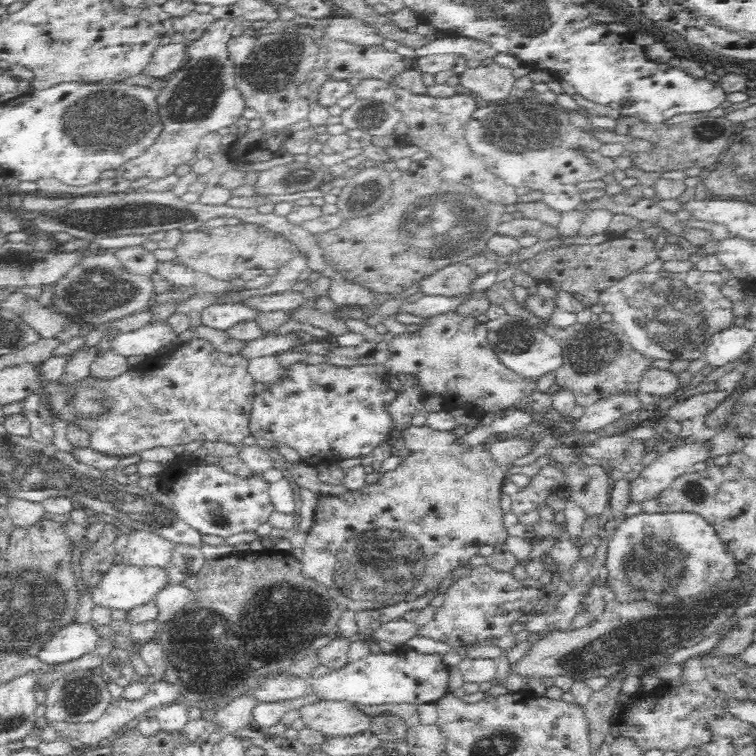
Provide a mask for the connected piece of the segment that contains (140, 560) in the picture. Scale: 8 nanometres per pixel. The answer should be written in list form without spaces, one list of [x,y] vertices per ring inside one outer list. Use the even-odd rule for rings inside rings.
[[[129,531],[123,550],[123,562],[128,566],[152,567],[168,571],[172,568],[175,544],[153,532]]]

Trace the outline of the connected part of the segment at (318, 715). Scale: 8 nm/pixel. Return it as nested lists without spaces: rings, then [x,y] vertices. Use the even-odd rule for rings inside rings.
[[[346,701],[304,704],[301,717],[306,726],[334,738],[354,738],[372,726],[372,718],[366,712]]]

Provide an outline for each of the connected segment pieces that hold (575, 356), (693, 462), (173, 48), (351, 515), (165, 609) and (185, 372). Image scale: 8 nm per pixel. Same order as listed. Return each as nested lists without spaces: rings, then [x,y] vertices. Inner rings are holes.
[[[540,322],[540,328],[560,343],[564,352],[564,364],[556,372],[555,383],[559,390],[567,390],[575,403],[586,408],[598,400],[612,396],[639,396],[640,377],[646,367],[652,366],[652,359],[630,350],[620,327],[614,322],[574,323],[567,327]]]
[[[684,441],[676,448],[658,456],[642,469],[642,472],[629,480],[629,502],[644,502],[660,494],[669,487],[674,477],[704,465],[708,458],[705,443]]]
[[[185,42],[159,45],[158,50],[154,52],[154,58],[150,60],[143,74],[161,80],[180,70],[188,59],[187,43]]]
[[[428,422],[423,426],[410,424],[401,430],[401,434],[400,444],[410,449],[412,454],[404,458],[398,468],[383,473],[383,476],[376,483],[367,484],[360,490],[342,492],[342,494],[316,492],[314,495],[312,526],[307,530],[307,537],[303,546],[303,557],[300,560],[301,575],[322,585],[327,590],[328,595],[343,610],[351,610],[355,613],[372,610],[374,607],[388,607],[398,601],[414,601],[415,598],[422,596],[427,590],[440,584],[444,578],[449,577],[452,570],[466,565],[471,558],[478,555],[480,546],[489,544],[493,548],[498,548],[508,538],[508,529],[506,529],[506,524],[502,519],[505,512],[502,510],[499,499],[501,486],[505,478],[504,469],[493,465],[494,461],[490,461],[485,445],[464,445],[461,441],[461,432],[444,432],[432,427]]]
[[[167,583],[157,592],[154,599],[160,609],[157,621],[162,625],[166,624],[167,620],[172,620],[176,616],[176,612],[192,602],[195,599],[195,594],[183,583]]]
[[[195,338],[185,343],[182,343],[178,348],[170,348],[159,353],[143,359],[138,366],[126,371],[124,374],[113,378],[112,380],[94,380],[86,379],[80,383],[72,384],[72,386],[58,386],[55,382],[47,381],[47,392],[50,393],[50,402],[54,410],[58,412],[65,420],[78,420],[82,422],[82,425],[88,429],[89,436],[89,448],[95,452],[100,452],[105,456],[112,457],[128,457],[133,454],[139,454],[144,450],[156,448],[156,447],[172,447],[174,445],[186,445],[191,441],[221,441],[227,442],[232,445],[233,448],[239,449],[242,446],[243,440],[246,436],[249,436],[249,414],[251,409],[251,402],[255,400],[256,394],[253,391],[255,384],[250,371],[247,369],[247,360],[239,356],[231,357],[228,355],[217,354],[215,348],[210,344],[210,341],[206,338]]]

